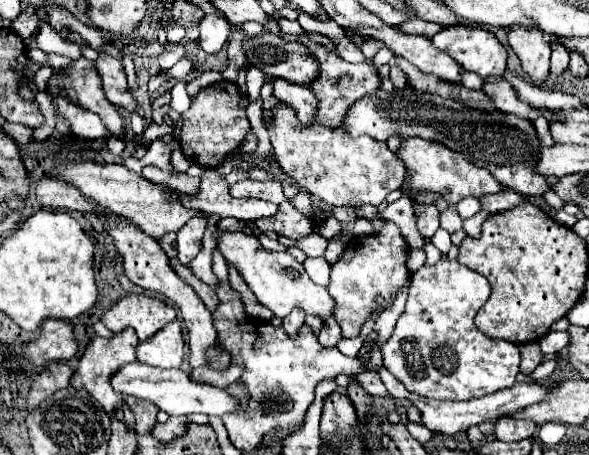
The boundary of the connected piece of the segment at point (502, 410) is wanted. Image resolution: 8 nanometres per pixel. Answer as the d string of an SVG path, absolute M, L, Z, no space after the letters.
M548 380L546 384L514 384L514 388L496 392L494 396L482 396L476 400L454 401L454 400L430 400L426 396L418 396L418 394L410 394L406 392L406 400L410 400L420 412L422 412L422 426L426 426L430 432L434 434L444 434L444 436L454 436L456 432L466 432L470 426L476 426L486 422L489 416L492 420L496 416L503 416L515 412L516 410L526 408L530 404L536 404L538 400L546 398L546 392L550 390L550 386L558 384L560 380Z

